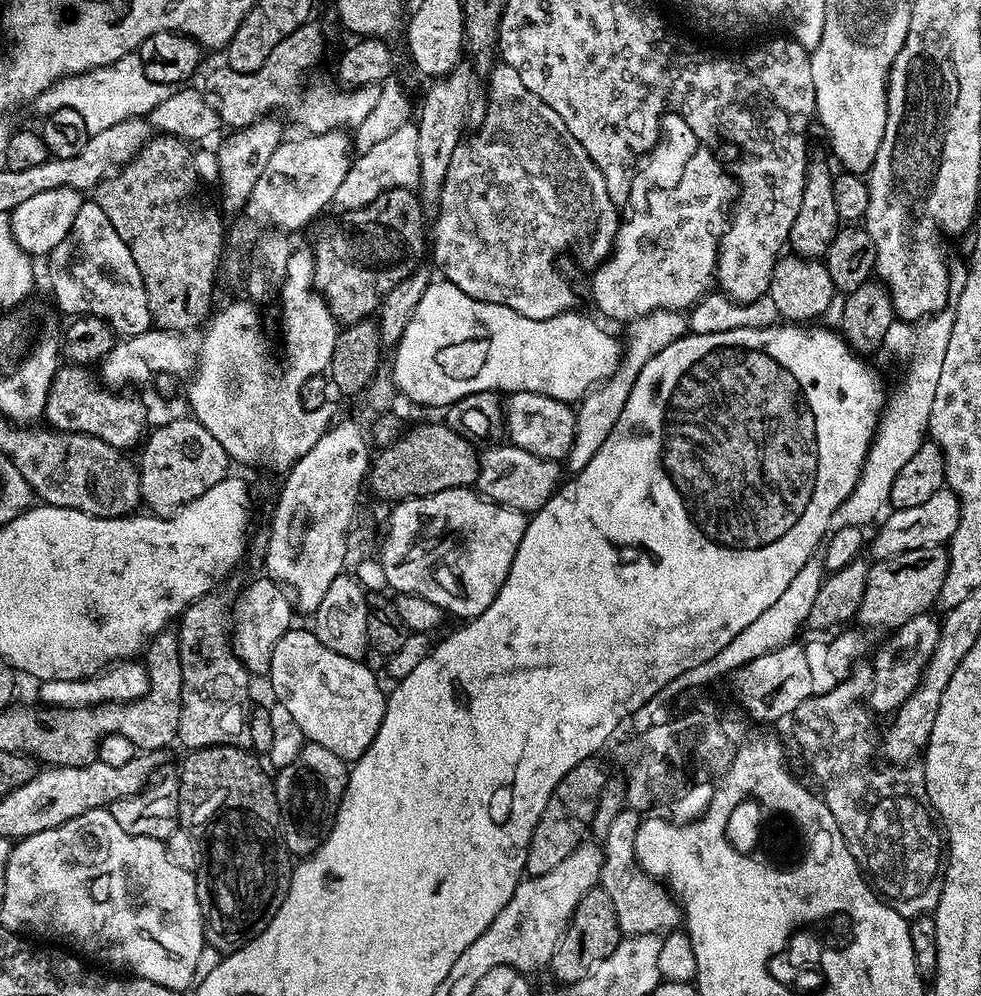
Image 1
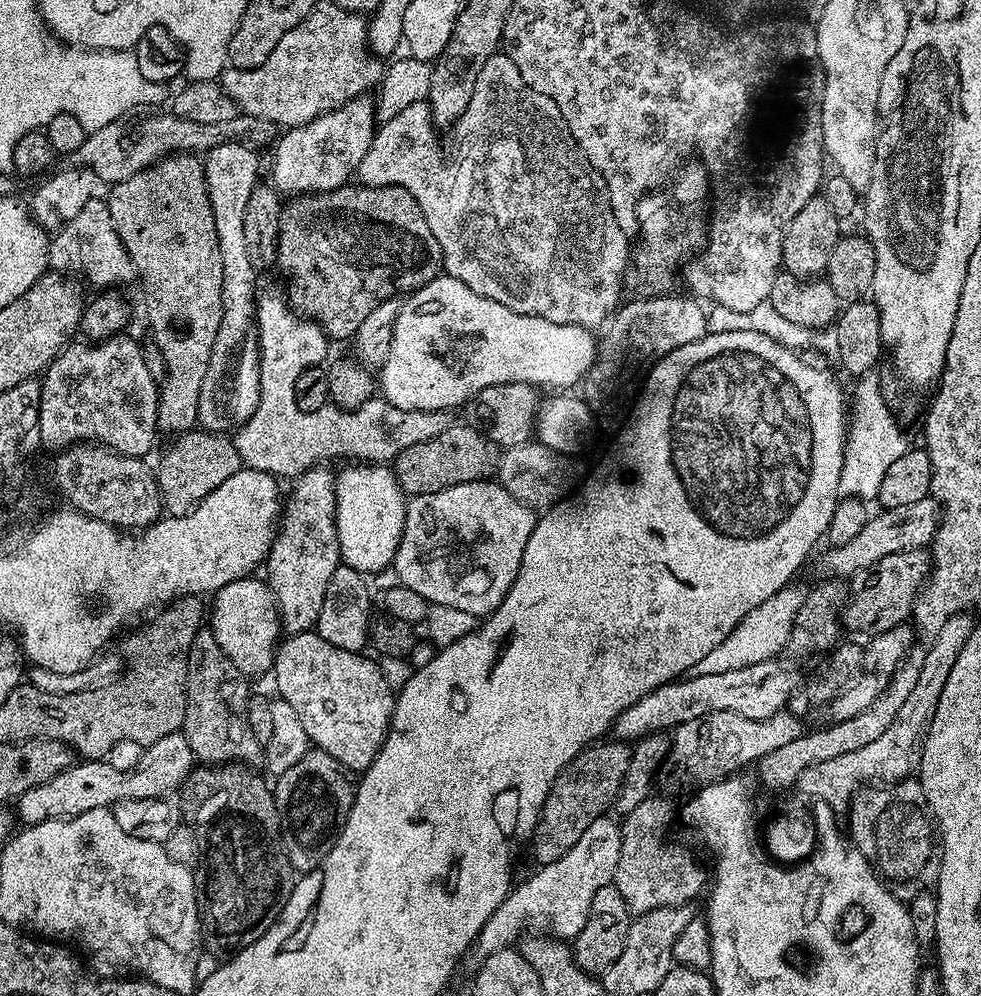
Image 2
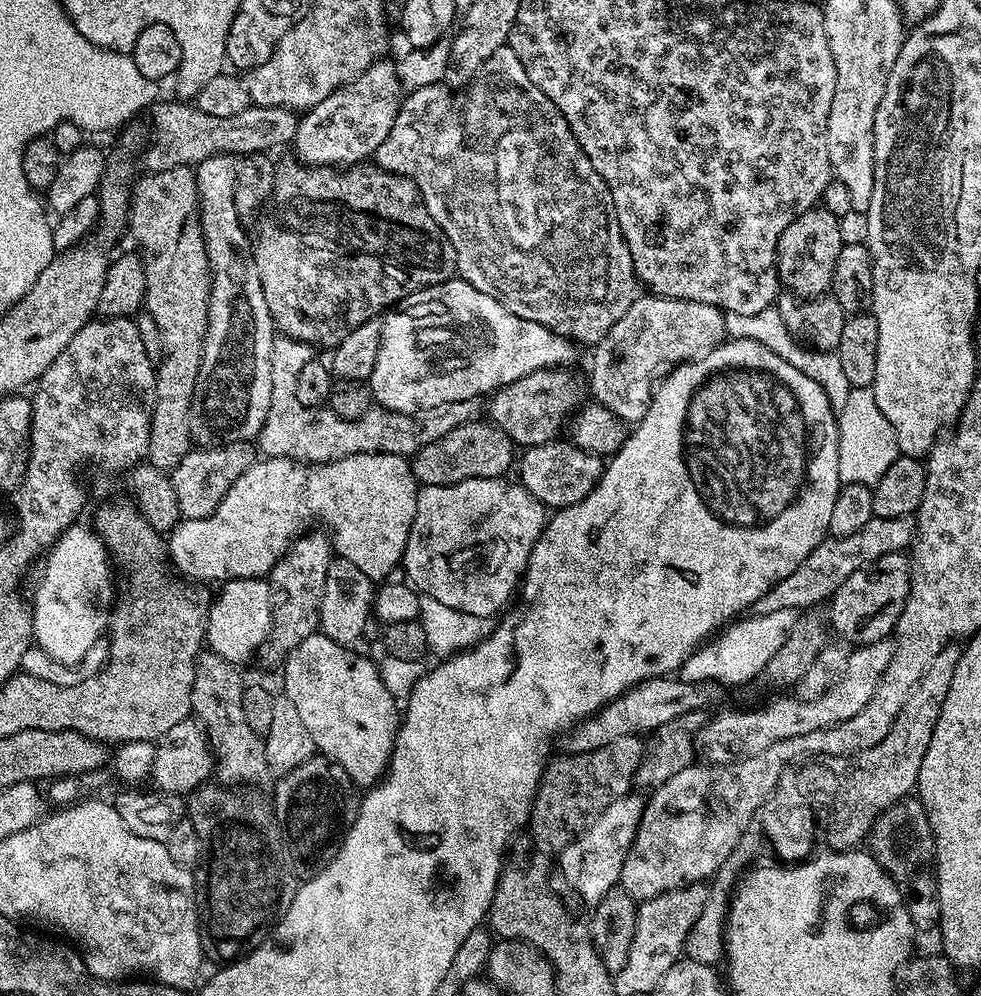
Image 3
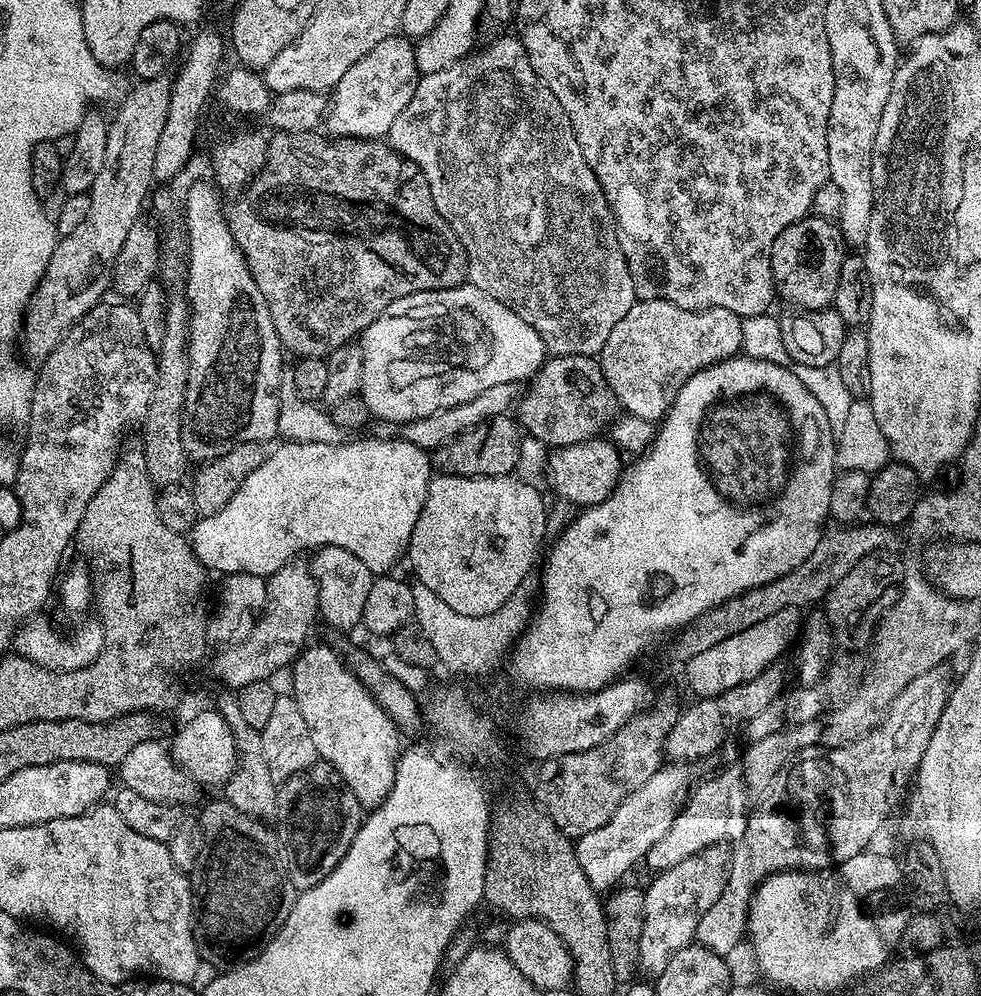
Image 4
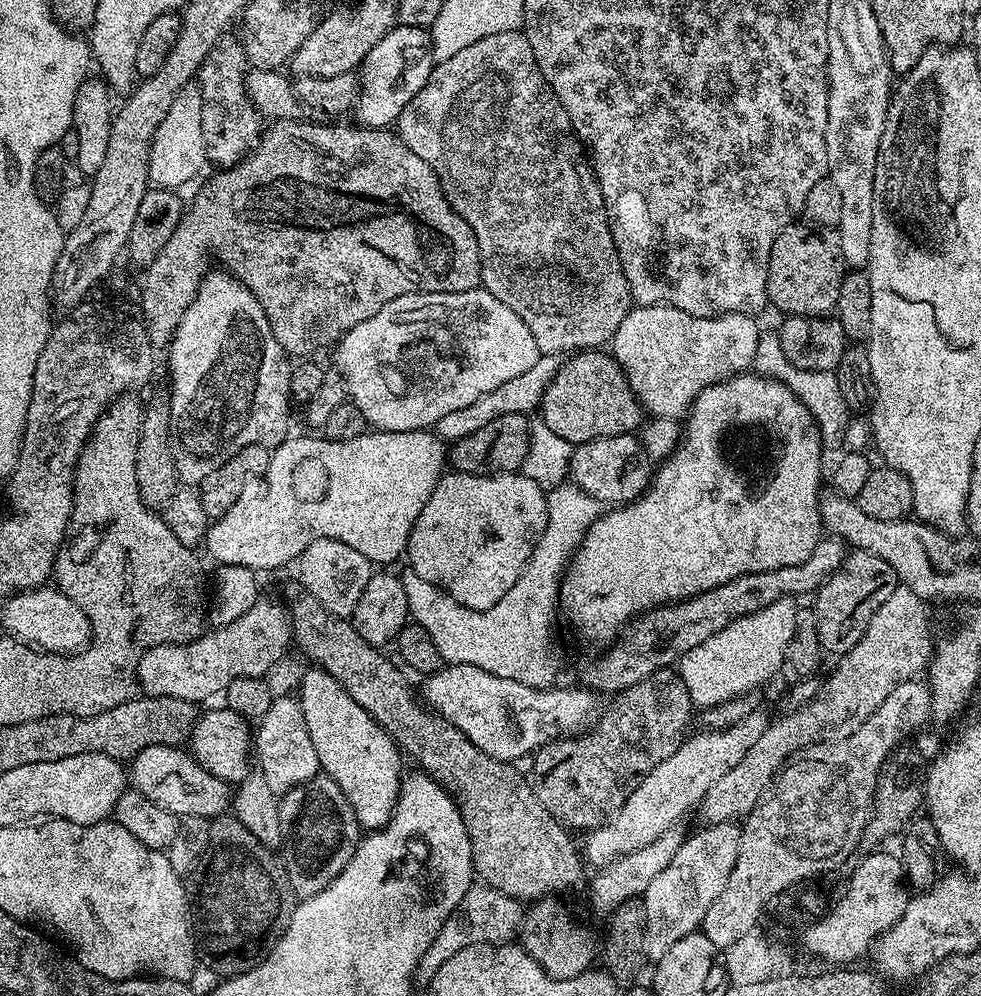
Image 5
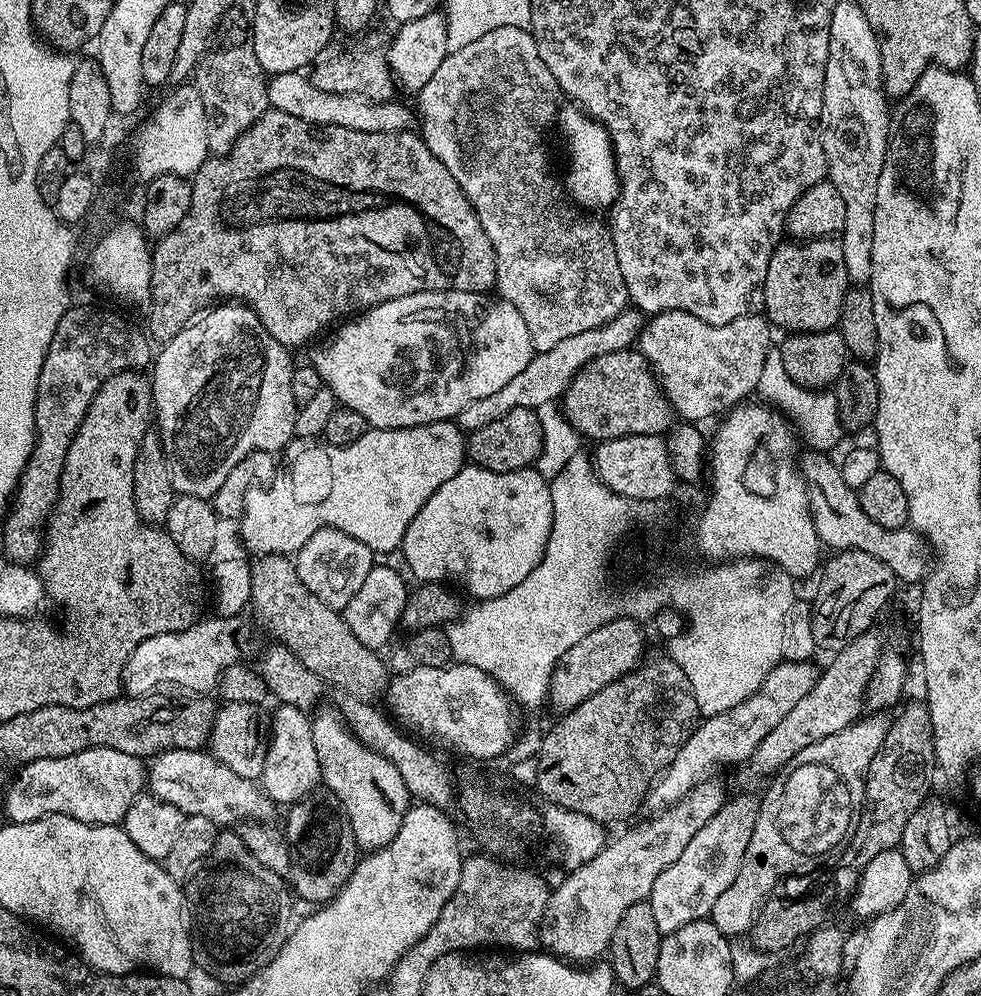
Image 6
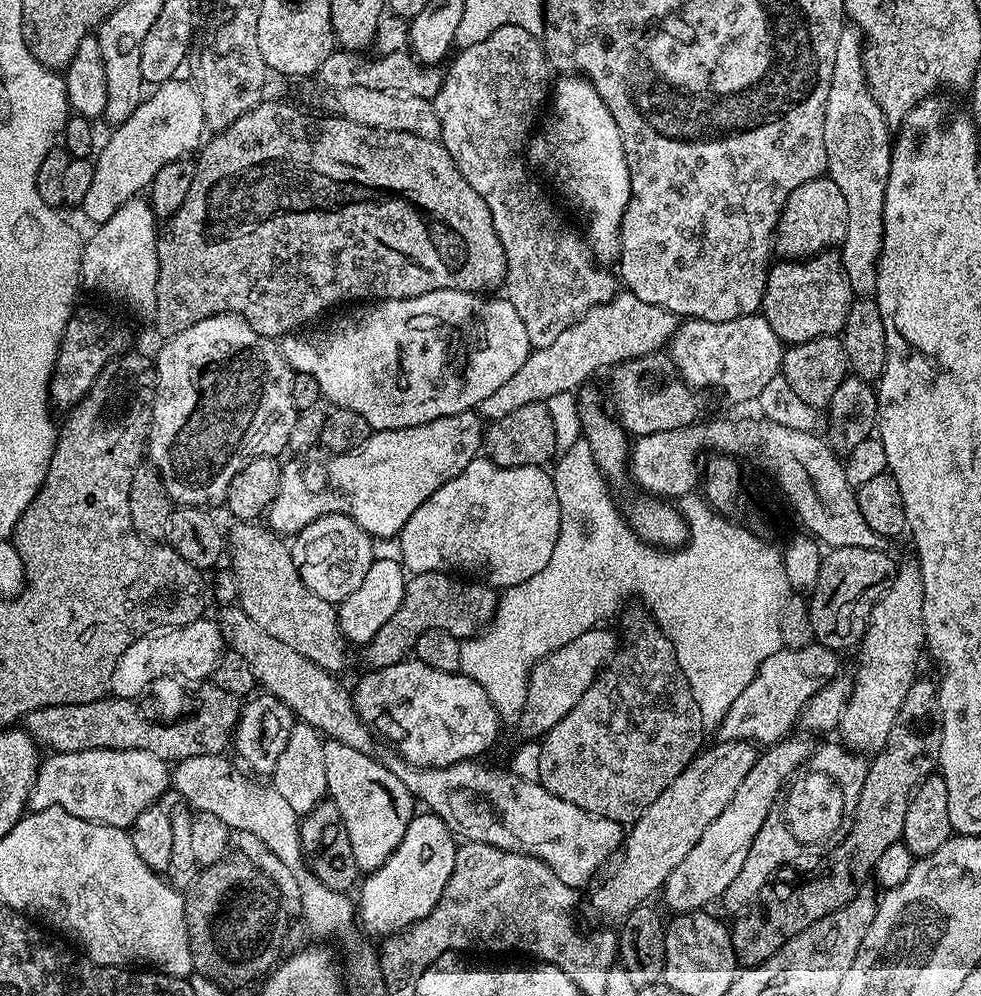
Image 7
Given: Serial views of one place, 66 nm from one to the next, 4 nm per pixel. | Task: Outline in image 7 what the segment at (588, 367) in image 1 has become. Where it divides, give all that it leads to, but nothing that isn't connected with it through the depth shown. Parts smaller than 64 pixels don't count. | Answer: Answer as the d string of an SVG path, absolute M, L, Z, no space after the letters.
M434 290L430 294L422 294L409 300L368 302L357 307L360 308L357 312L352 312L349 316L334 321L329 328L320 328L317 332L297 330L289 332L287 336L279 337L280 353L286 358L293 373L310 374L314 378L314 382L318 382L321 397L325 401L329 400L329 405L354 410L354 414L362 414L362 418L366 418L366 422L374 430L398 430L410 426L422 426L426 422L434 422L434 418L446 418L450 414L473 411L483 400L490 398L490 394L494 394L494 390L501 388L522 367L522 362L526 362L530 351L526 327L523 326L517 311L507 298L492 299L496 298L488 294L463 292L462 290Z

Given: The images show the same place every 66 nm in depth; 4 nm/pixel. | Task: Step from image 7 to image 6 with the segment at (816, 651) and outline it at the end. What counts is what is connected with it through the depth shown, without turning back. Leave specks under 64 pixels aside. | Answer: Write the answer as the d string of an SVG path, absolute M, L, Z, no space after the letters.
M784 660L769 670L760 687L745 700L722 714L701 719L682 746L682 750L678 750L674 762L656 777L655 784L649 788L646 797L646 808L649 808L649 813L659 814L665 808L677 804L694 786L713 775L716 764L743 765L747 762L762 742L762 738L766 738L766 734L770 734L770 730L774 730L774 726L778 726L778 722L786 718L786 714L790 714L790 709L803 696L810 694L810 686L814 686L818 675L818 668L814 665L815 663L807 660Z

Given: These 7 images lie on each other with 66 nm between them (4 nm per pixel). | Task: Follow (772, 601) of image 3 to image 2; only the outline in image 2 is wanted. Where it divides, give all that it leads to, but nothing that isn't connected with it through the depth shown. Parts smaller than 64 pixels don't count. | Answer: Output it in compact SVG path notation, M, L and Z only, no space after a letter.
M929 498L922 502L913 502L911 506L894 506L877 511L862 526L857 537L846 544L829 547L824 556L824 564L828 567L827 575L832 578L852 578L858 572L865 572L874 562L882 562L886 554L902 554L902 550L927 549L936 536L940 525L940 505Z

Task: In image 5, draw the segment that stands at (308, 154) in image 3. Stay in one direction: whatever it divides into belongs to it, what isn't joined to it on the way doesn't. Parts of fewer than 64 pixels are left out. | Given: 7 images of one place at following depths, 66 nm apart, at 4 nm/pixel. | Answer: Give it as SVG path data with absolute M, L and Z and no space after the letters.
M400 24L379 40L366 54L358 72L355 119L365 128L388 128L400 119L402 110L432 77L432 38L425 29Z

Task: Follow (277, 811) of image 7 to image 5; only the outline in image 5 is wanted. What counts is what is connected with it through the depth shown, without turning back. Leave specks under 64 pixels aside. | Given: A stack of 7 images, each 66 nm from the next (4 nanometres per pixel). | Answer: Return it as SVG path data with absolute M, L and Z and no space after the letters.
M146 746L130 761L130 784L135 791L146 794L150 802L170 810L176 816L207 816L215 818L229 811L233 789L222 778L214 778L193 757L191 751L174 746Z

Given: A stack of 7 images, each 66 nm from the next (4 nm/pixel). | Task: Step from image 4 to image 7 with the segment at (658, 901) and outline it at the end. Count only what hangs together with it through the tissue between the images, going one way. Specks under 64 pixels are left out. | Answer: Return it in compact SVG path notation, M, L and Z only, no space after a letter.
M789 735L787 738L777 740L775 744L765 747L759 753L746 778L742 778L742 786L730 798L730 806L706 826L702 838L694 842L694 850L674 866L670 878L664 883L662 897L664 904L669 908L669 913L694 912L709 907L711 900L719 901L724 892L734 882L738 870L742 870L742 862L746 862L746 854L750 854L750 845L758 830L762 830L762 822L770 814L772 805L780 799L787 783L792 779L793 772L800 765L808 761L814 751L811 744L803 735Z

